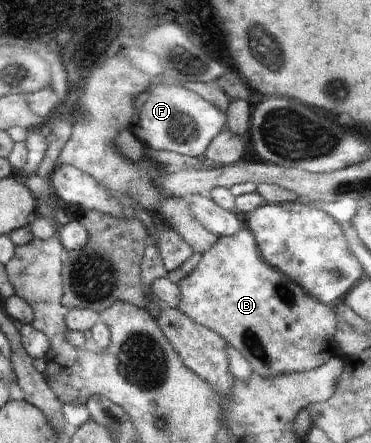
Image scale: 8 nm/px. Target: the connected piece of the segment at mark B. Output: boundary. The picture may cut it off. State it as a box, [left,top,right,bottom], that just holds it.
[170,226,340,377]

